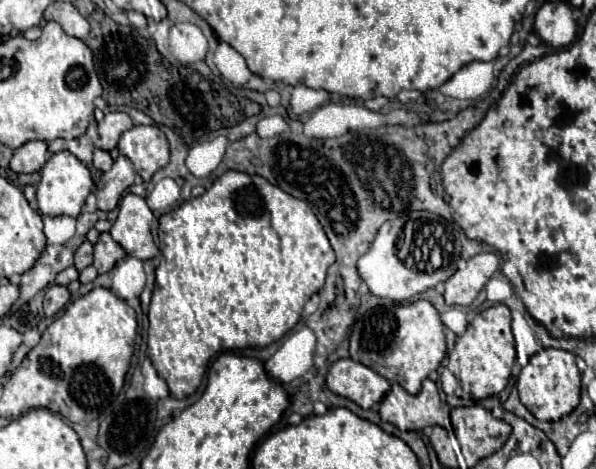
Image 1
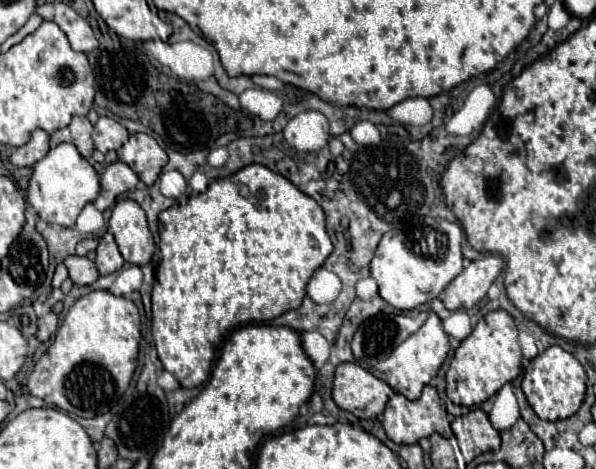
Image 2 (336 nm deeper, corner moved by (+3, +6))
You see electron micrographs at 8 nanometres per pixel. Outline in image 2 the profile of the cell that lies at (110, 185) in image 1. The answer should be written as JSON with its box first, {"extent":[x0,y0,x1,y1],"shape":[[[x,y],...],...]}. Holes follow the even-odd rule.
{"extent":[93,160,139,212],"shape":[[[121,160],[113,162],[101,174],[101,192],[93,204],[103,212],[105,208],[115,204],[119,194],[133,190],[137,186],[137,182],[139,182],[137,174],[125,162],[121,162]]]}

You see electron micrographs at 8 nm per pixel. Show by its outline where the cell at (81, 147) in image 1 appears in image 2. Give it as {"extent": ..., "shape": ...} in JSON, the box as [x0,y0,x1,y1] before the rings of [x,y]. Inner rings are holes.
{"extent":[69,116,93,160],"shape":[[[75,116],[69,124],[69,130],[71,130],[73,144],[77,146],[79,154],[85,156],[87,160],[91,160],[91,154],[93,154],[93,140],[91,140],[93,126],[91,126],[91,122],[83,116]]]}

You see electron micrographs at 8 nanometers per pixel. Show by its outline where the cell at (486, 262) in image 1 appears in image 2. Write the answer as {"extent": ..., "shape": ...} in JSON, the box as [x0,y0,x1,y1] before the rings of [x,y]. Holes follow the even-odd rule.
{"extent":[443,254,503,310],"shape":[[[487,254],[479,260],[467,264],[467,268],[453,278],[453,282],[445,288],[443,304],[449,310],[473,308],[489,290],[493,280],[503,270],[503,258],[497,254]]]}

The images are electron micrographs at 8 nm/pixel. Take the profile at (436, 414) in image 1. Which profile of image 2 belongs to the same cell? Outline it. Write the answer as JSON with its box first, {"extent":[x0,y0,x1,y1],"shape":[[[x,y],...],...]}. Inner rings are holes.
{"extent":[381,386,453,444],"shape":[[[425,386],[421,398],[417,398],[417,400],[407,400],[403,394],[395,394],[393,398],[389,398],[381,424],[387,432],[387,436],[397,444],[415,444],[417,440],[431,436],[433,432],[439,432],[445,438],[453,436],[450,416],[442,407],[439,394],[433,386]]]}

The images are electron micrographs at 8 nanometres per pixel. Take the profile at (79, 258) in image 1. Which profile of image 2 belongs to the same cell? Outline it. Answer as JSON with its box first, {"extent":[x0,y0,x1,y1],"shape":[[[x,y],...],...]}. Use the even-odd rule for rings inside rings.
{"extent":[65,256,99,286],"shape":[[[69,256],[65,258],[65,266],[69,270],[69,278],[73,280],[73,284],[77,286],[85,286],[85,284],[93,284],[99,278],[97,266],[93,260],[89,260],[87,256]]]}

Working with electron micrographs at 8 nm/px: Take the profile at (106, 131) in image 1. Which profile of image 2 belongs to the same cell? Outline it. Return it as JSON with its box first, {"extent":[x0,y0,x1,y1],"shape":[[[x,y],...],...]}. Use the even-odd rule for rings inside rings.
{"extent":[93,116,129,152],"shape":[[[101,116],[95,124],[93,130],[93,142],[99,152],[109,152],[109,150],[119,150],[123,142],[129,138],[129,132],[125,126],[121,126],[117,120],[109,116]]]}

